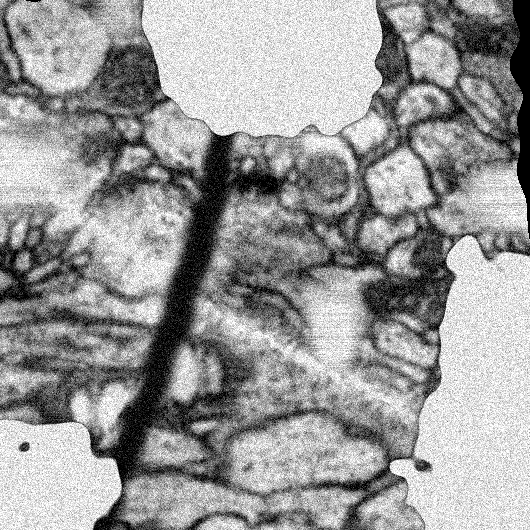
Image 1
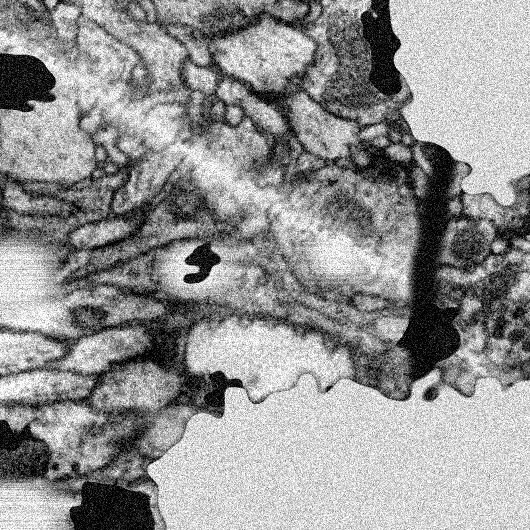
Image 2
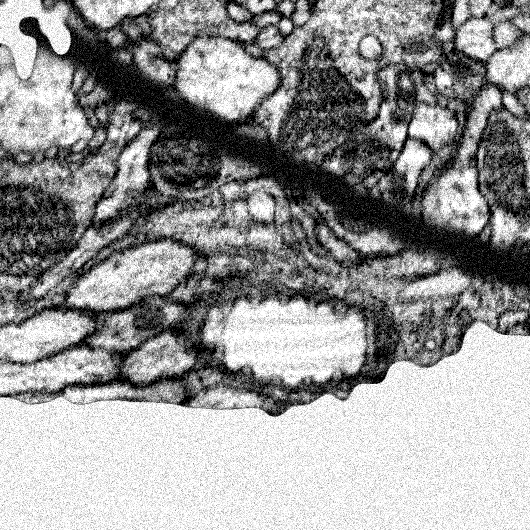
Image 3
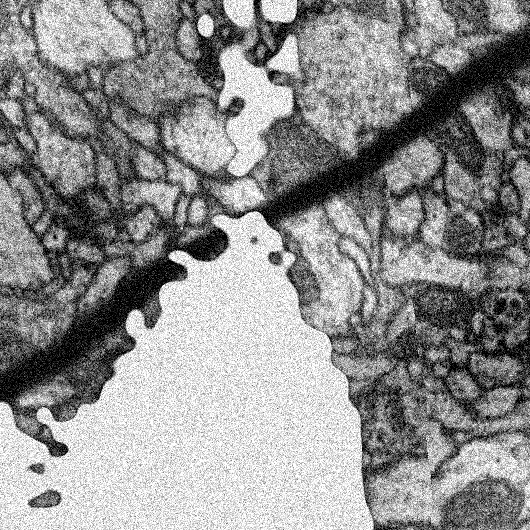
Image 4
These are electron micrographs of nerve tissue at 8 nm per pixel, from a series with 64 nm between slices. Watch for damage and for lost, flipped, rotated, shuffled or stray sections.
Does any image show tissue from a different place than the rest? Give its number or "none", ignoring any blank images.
none

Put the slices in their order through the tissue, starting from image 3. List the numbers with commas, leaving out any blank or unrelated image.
3, 4, 2, 1

